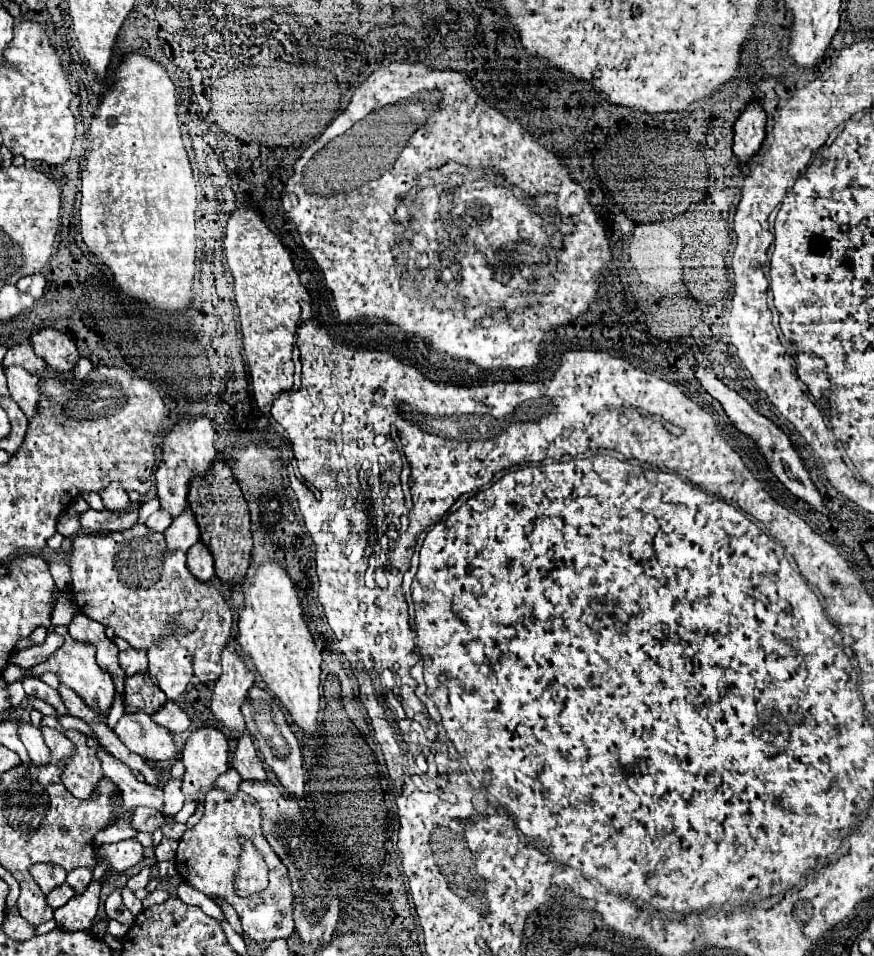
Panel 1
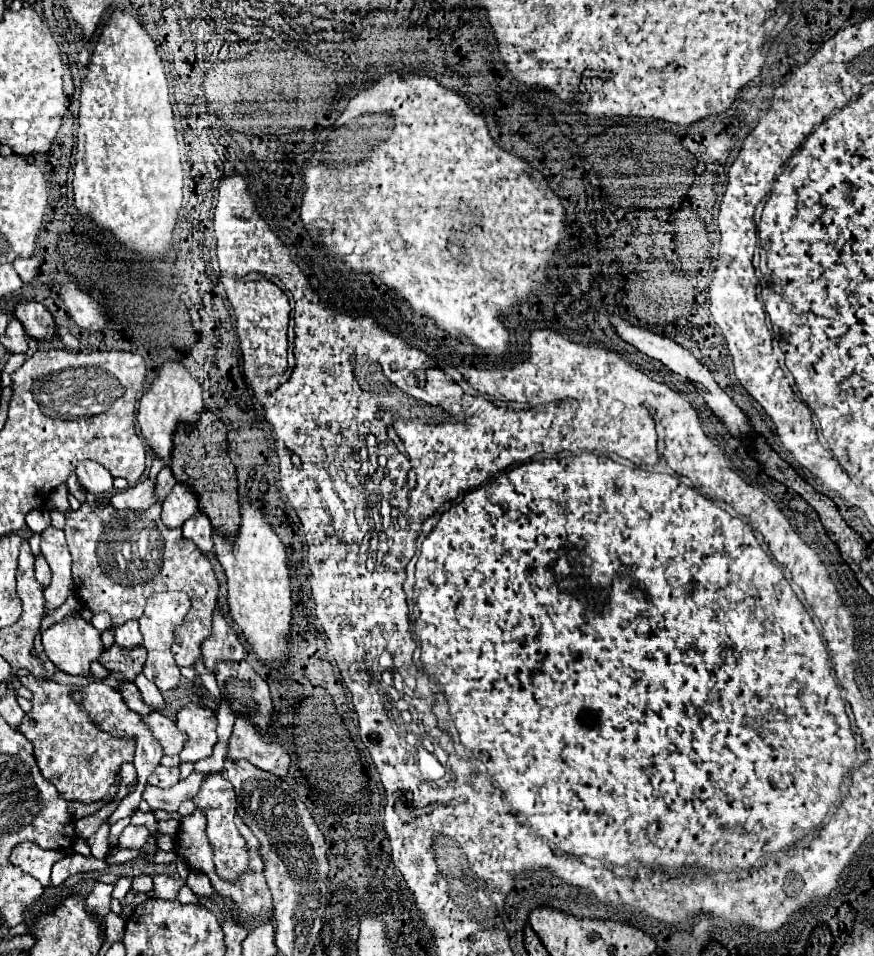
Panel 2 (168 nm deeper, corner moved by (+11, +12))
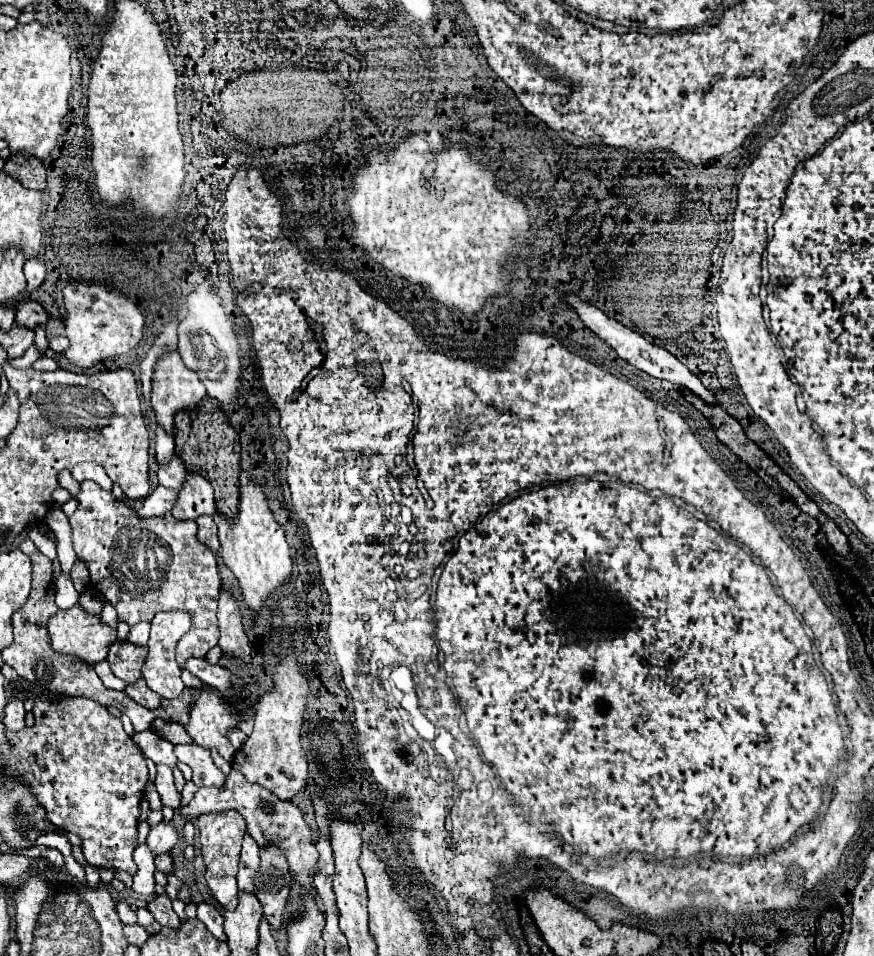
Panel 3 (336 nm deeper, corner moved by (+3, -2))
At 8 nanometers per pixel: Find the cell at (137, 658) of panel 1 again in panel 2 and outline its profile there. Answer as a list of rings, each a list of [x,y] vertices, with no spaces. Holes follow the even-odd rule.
[[[130,620],[122,626],[116,628],[116,642],[122,646],[122,648],[130,648],[130,646],[138,646],[142,644],[142,634],[138,630],[138,622],[136,620]]]

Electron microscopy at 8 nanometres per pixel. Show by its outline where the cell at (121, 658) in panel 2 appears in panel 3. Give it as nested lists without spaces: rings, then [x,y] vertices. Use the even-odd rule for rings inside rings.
[[[114,642],[108,652],[108,664],[114,676],[122,678],[126,684],[134,684],[142,678],[142,666],[146,662],[146,648],[138,648],[130,642]]]

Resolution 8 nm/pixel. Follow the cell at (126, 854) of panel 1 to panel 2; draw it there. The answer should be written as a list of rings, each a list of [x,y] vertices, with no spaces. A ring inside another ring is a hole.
[[[128,826],[122,832],[118,844],[120,844],[120,848],[136,848],[136,850],[140,850],[146,844],[148,838],[150,838],[150,830],[146,826]]]

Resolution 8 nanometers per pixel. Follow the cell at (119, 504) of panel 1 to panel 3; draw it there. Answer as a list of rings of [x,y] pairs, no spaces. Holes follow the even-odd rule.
[[[78,464],[74,470],[72,470],[72,476],[78,480],[78,482],[84,482],[84,480],[92,480],[96,482],[100,488],[104,490],[112,490],[112,480],[108,478],[106,470],[98,464]]]

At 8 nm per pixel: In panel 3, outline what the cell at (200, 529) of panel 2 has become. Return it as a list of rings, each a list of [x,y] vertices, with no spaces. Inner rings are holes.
[[[200,516],[196,520],[196,524],[198,524],[198,540],[206,548],[210,548],[212,552],[218,552],[220,542],[218,542],[218,536],[216,536],[216,524],[214,524],[212,516]]]

